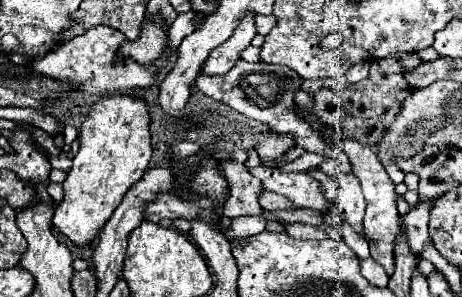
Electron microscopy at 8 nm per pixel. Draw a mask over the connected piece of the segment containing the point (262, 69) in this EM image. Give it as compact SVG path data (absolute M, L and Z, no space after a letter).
M239 60L235 64L235 68L231 68L231 72L227 72L223 76L209 76L209 78L199 76L195 82L197 90L203 92L205 96L231 106L233 110L237 110L239 114L243 114L247 118L267 124L275 132L291 134L299 148L310 153L324 154L328 159L338 158L342 149L337 144L323 142L320 135L309 124L299 120L299 116L295 116L295 112L289 110L293 104L295 92L299 92L299 84L301 84L301 80L299 80L297 72L291 72L291 68L263 64L263 62L249 64L243 60Z

